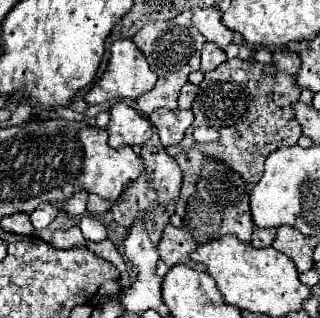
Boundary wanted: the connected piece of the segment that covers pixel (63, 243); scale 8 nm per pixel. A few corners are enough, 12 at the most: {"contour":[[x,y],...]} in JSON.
{"contour":[[79,226],[55,230],[49,244],[53,248],[85,246]]}

